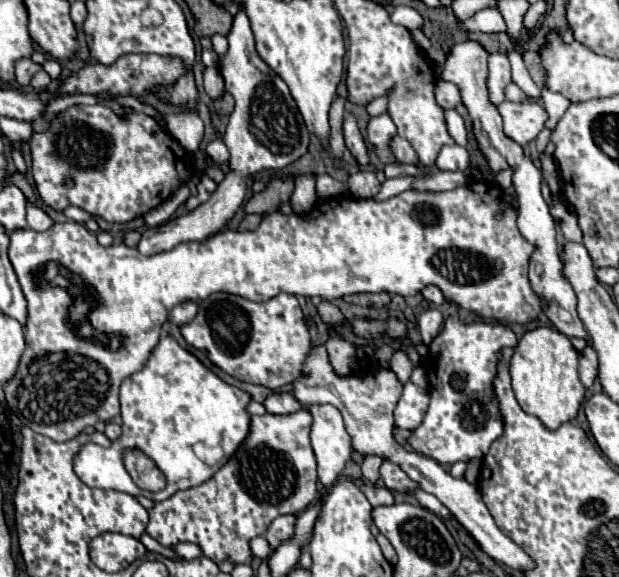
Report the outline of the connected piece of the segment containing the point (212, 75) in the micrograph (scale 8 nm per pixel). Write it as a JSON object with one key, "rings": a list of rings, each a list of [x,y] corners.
{"rings":[[[207,68],[205,70],[205,92],[211,100],[221,100],[223,98],[223,76],[219,74],[217,68]]]}

